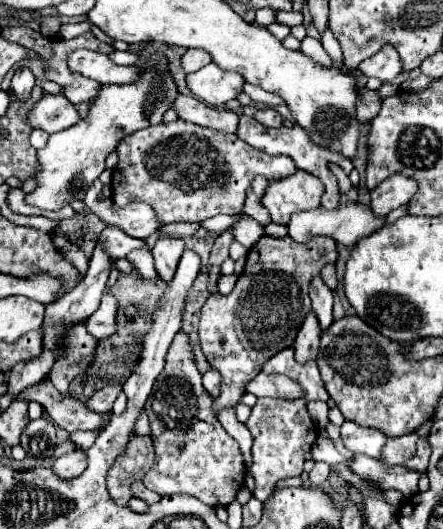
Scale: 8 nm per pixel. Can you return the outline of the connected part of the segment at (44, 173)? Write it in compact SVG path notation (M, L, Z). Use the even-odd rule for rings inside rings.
M158 54L152 56L152 64L144 66L144 76L132 84L106 84L102 86L98 98L90 104L88 118L80 120L72 128L56 132L50 136L48 144L38 150L36 160L36 188L24 196L26 204L40 210L60 210L76 200L84 200L90 184L104 172L106 156L118 142L136 130L154 126L162 122L162 114L168 110L168 100L176 96L176 86L166 72L166 60ZM122 130L122 134L118 132Z

